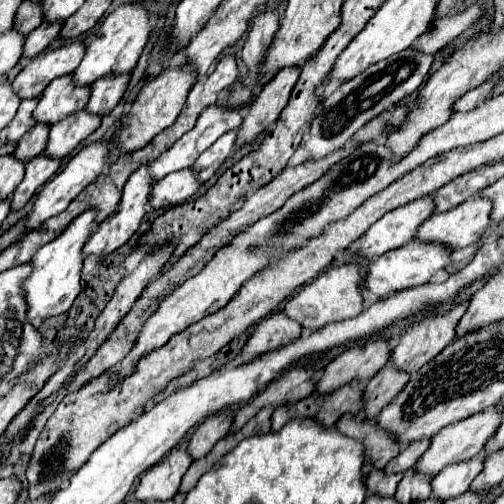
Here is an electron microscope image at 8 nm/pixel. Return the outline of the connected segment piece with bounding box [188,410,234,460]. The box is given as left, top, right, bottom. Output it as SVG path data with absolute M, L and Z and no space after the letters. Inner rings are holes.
M220 410L212 416L208 416L198 428L196 432L192 434L192 440L190 440L190 446L188 446L188 452L190 456L196 460L196 458L202 458L210 452L210 448L220 440L224 438L228 432L230 432L230 426L232 426L232 414L228 410Z

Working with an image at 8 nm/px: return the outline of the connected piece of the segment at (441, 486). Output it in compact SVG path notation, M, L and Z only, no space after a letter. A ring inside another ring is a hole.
M476 456L472 460L456 462L446 466L434 480L432 480L432 496L438 496L440 500L450 500L460 494L464 494L472 480L482 472L482 458Z

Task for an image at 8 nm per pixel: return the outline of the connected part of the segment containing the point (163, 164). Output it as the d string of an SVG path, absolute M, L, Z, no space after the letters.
M210 106L202 116L198 118L198 124L194 130L186 132L168 152L158 156L154 162L150 162L148 172L152 180L162 180L170 172L190 168L194 160L210 146L214 144L222 134L228 130L236 130L242 124L240 112L228 112L222 106Z

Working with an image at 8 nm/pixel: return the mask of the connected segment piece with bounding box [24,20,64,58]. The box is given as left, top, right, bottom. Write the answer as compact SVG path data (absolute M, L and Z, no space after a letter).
M60 20L56 22L44 22L40 24L36 30L32 30L26 38L26 44L24 44L24 56L26 58L32 58L36 54L40 54L42 50L46 50L46 46L52 44L52 40L58 38L60 30L62 30L62 24Z

